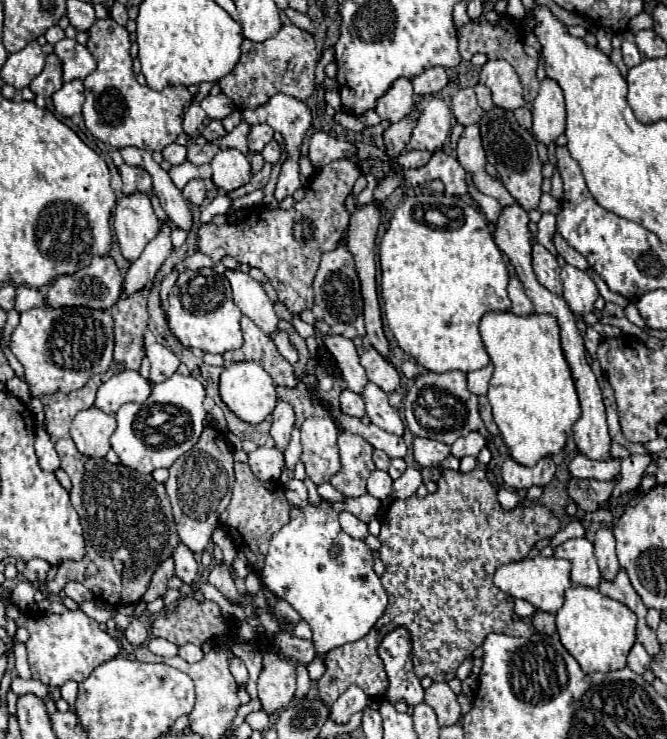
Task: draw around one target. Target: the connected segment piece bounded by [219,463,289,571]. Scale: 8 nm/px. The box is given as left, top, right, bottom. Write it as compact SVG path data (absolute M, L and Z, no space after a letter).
M235 463L235 485L231 503L219 516L223 529L229 533L237 551L245 553L247 561L261 571L265 565L267 545L275 531L279 531L289 521L289 503L285 503L285 493L277 481L259 481L247 463Z

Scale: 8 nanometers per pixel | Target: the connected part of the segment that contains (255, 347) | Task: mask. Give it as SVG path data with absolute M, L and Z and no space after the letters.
M241 317L241 331L243 331L245 343L241 349L227 351L223 355L225 363L253 361L271 375L275 385L281 385L281 387L299 385L299 377L295 375L291 363L287 363L283 355L277 351L271 335L261 331L249 317Z

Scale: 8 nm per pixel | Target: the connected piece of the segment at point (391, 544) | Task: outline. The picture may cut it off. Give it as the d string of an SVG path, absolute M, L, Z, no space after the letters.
M445 469L439 479L439 489L425 499L411 495L409 499L397 499L391 503L383 523L381 523L381 561L385 563L385 573L381 583L389 595L389 605L385 615L377 621L377 627L369 631L363 639L355 643L345 643L343 647L335 647L333 651L325 653L327 671L319 679L319 695L325 703L333 705L337 697L349 687L359 685L369 697L377 699L383 697L383 689L387 687L387 677L383 677L383 661L379 657L379 645L383 637L397 627L405 627L411 635L413 643L413 665L417 677L431 677L433 681L451 681L455 679L457 667L463 663L465 657L473 653L485 639L485 635L505 633L515 637L529 637L533 631L523 621L513 621L513 597L499 591L493 585L493 573L497 565L505 565L511 561L521 561L529 555L533 545L545 537L555 535L561 525L559 519L539 503L531 505L517 505L511 511L505 511L493 491L493 485L483 475L481 469L473 469L471 473L459 473Z

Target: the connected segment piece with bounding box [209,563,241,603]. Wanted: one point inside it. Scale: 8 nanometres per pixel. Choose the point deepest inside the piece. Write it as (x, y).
(220, 577)

